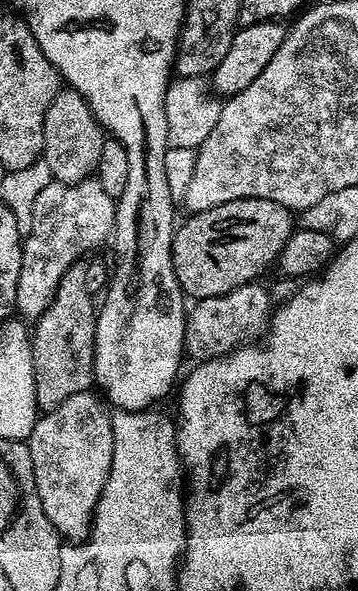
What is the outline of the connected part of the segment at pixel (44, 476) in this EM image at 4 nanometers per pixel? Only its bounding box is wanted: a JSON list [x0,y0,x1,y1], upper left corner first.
[28,392,114,543]

